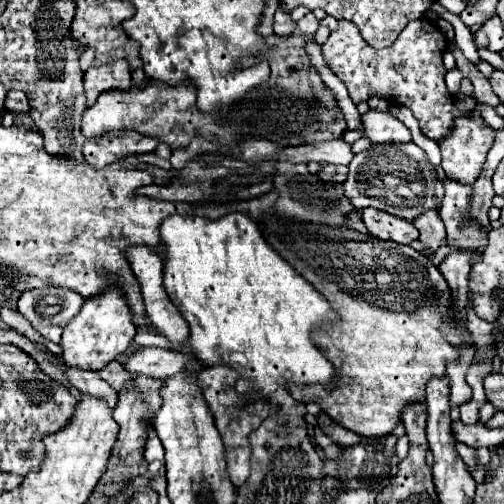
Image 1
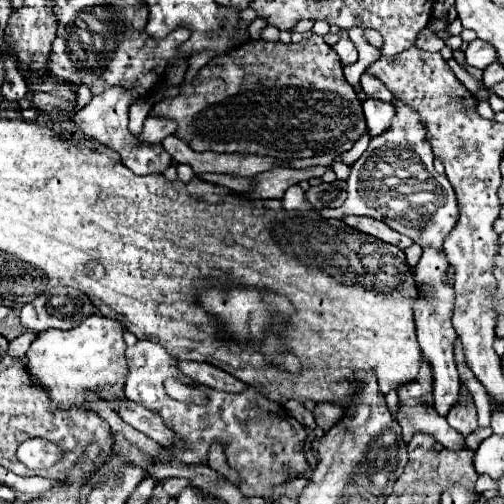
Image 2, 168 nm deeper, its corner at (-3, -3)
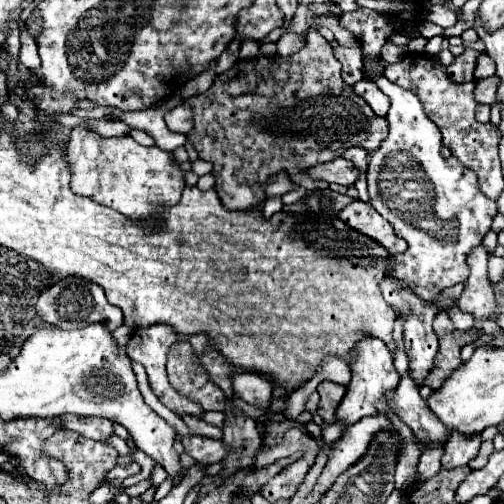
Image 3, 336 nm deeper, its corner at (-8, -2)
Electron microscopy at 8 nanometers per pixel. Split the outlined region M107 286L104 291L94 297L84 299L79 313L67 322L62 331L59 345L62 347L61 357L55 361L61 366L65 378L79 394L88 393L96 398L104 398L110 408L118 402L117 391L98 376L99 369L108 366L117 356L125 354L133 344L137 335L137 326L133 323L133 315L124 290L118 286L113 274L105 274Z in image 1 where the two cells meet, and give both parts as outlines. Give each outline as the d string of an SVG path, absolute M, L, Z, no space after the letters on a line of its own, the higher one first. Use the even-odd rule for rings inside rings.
M105 274L105 278L106 289L94 297L84 299L79 313L67 322L62 331L59 345L62 347L61 357L65 365L97 372L116 360L117 356L125 354L133 344L137 326L133 323L128 299L113 274Z
M56 357L56 363L61 366L65 378L71 387L75 387L79 394L88 393L96 398L104 398L110 408L118 402L117 391L114 391L106 381L103 381L98 372L80 369L80 367L65 365L62 357Z

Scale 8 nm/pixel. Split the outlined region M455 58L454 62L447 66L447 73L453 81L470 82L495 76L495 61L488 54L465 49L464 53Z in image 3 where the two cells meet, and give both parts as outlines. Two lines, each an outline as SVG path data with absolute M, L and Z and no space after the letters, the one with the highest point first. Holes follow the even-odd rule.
M465 49L464 53L455 57L454 62L447 66L447 73L456 82L470 82L475 80L474 71L478 58L484 54L474 49Z
M482 54L476 62L476 69L474 71L475 80L484 80L488 77L495 76L496 65L492 57L489 57L488 54Z

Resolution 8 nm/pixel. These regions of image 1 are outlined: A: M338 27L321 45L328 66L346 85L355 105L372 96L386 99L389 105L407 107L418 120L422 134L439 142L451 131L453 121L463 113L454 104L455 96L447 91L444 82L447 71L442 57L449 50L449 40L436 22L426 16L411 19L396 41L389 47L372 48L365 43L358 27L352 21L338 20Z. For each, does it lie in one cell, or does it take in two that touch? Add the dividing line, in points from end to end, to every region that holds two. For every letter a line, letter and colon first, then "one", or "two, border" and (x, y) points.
A: one

